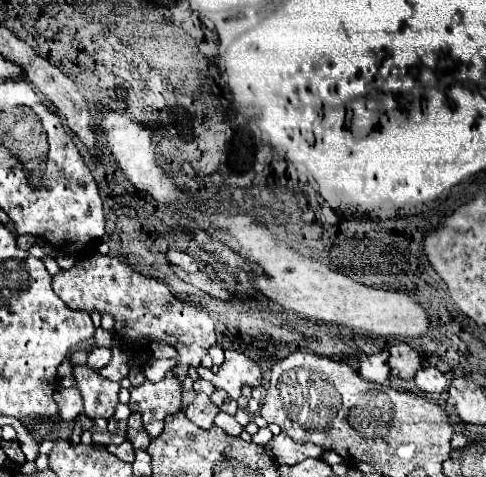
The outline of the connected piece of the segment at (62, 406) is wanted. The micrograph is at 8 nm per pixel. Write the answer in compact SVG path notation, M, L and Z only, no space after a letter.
M58 387L54 393L54 401L58 403L58 411L64 421L72 421L84 409L82 395L80 395L78 387L70 387L70 389Z

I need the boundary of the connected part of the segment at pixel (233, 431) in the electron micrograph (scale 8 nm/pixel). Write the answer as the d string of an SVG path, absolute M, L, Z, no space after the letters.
M218 413L216 415L216 419L214 419L214 423L220 427L220 429L224 429L226 433L230 433L230 435L240 435L242 433L242 427L236 423L236 419L232 417L232 415L228 415L228 413Z

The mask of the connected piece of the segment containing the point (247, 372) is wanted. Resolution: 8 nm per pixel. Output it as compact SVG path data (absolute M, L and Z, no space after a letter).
M231 349L225 350L224 356L218 373L213 374L210 369L200 366L197 370L199 376L211 382L214 387L224 389L232 399L240 397L240 387L244 383L248 383L250 387L258 387L258 379L262 377L258 363Z

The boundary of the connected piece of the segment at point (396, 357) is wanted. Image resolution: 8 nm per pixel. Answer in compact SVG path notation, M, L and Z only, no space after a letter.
M396 343L390 347L388 363L400 379L412 379L416 371L422 367L422 355L408 343Z

